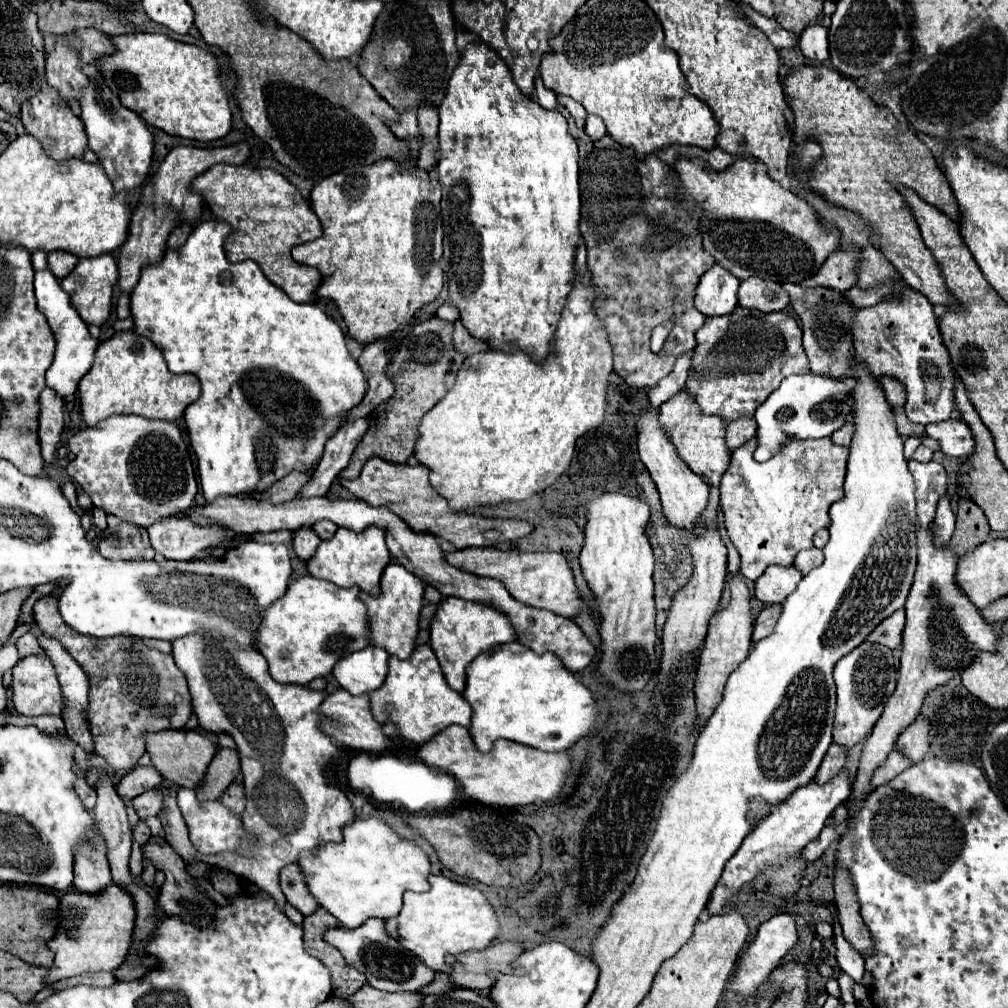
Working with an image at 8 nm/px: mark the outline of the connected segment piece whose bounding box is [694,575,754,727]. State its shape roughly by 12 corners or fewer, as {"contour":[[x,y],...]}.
{"contour":[[744,579],[708,625],[696,677],[702,727],[752,647]]}

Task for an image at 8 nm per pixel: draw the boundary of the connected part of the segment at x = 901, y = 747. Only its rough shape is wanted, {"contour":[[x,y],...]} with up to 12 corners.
{"contour":[[918,715],[896,749],[914,763],[930,749],[930,721]]}

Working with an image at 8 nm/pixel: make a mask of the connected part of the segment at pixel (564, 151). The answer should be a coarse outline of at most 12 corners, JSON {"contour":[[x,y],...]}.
{"contour":[[466,45],[440,111],[448,297],[550,353],[578,143]]}

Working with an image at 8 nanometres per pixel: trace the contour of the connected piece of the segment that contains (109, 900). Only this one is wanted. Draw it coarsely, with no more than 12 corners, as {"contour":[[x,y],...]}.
{"contour":[[132,897],[60,899],[46,983],[116,971],[130,949]]}

